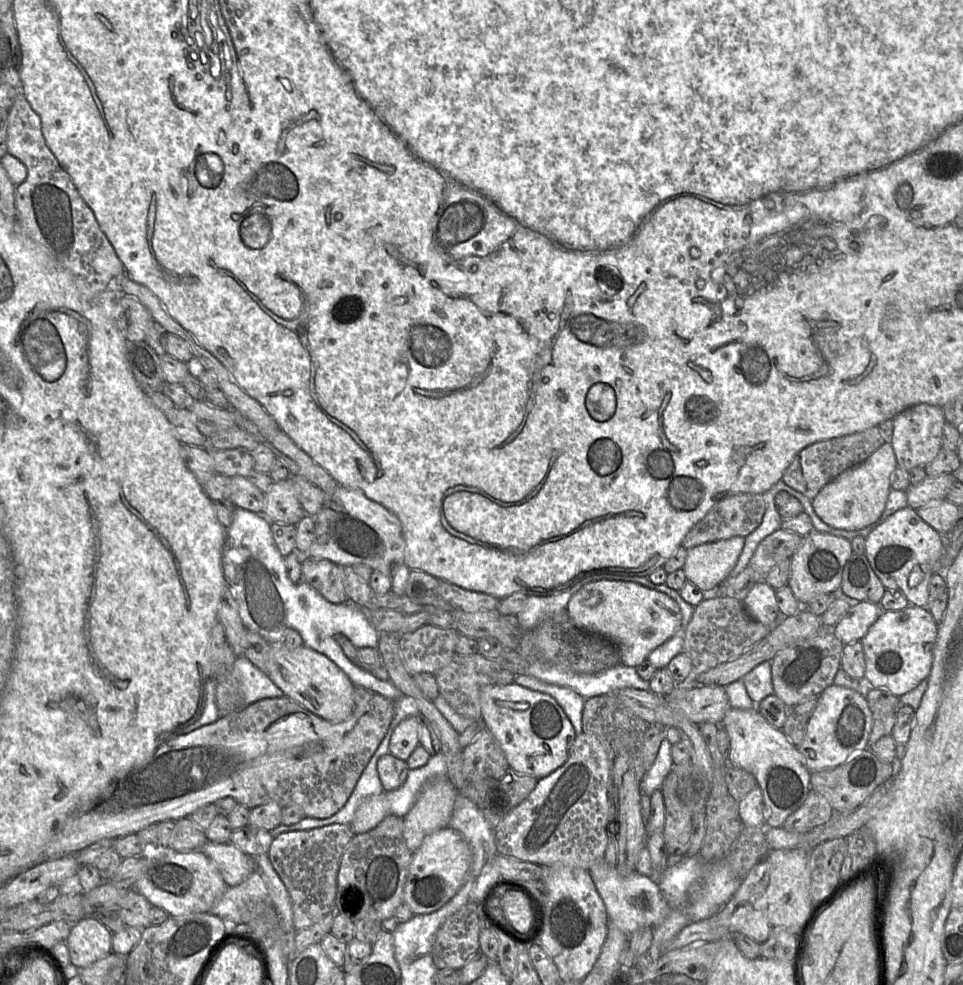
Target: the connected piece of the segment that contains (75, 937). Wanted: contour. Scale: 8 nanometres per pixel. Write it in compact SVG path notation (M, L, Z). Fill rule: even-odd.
M94 916L76 922L66 939L71 969L86 968L112 952L113 933Z

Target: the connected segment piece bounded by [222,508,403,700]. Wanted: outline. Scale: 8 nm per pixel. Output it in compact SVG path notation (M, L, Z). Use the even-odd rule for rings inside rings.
M235 508L232 523L226 528L222 568L227 587L238 604L239 615L246 629L258 633L270 644L282 641L287 629L295 629L300 634L303 645L324 654L331 661L334 659L355 686L393 700L402 696L402 692L390 680L380 680L356 666L334 639L335 634L341 633L357 649L378 648L379 632L371 624L365 611L351 602L333 604L303 581L293 583L287 575L285 557L274 543L271 524L262 514ZM319 633L323 633L325 638L319 639Z

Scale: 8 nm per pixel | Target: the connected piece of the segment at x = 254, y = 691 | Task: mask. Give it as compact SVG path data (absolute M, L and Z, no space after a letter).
M244 655L236 656L230 675L216 681L216 702L221 716L235 712L263 698L284 695L266 673Z

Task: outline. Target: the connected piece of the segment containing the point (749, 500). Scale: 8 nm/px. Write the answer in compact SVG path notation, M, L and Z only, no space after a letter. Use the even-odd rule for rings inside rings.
M744 493L725 496L718 500L708 513L691 528L683 538L681 546L690 549L736 536L746 537L761 524L764 513L763 494Z

